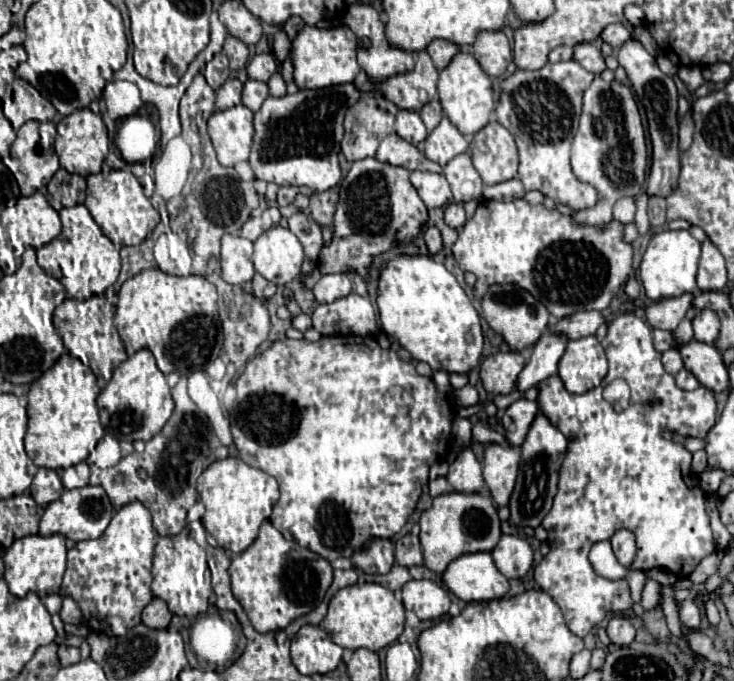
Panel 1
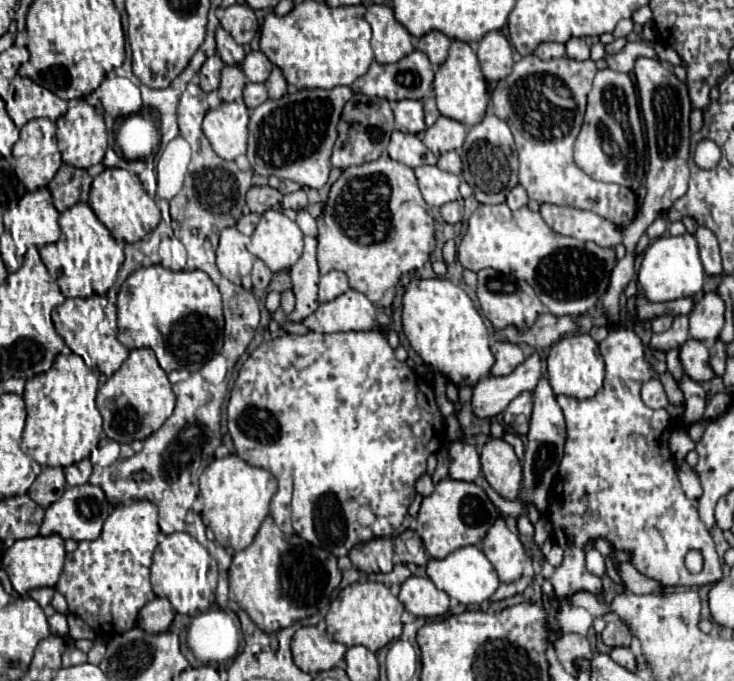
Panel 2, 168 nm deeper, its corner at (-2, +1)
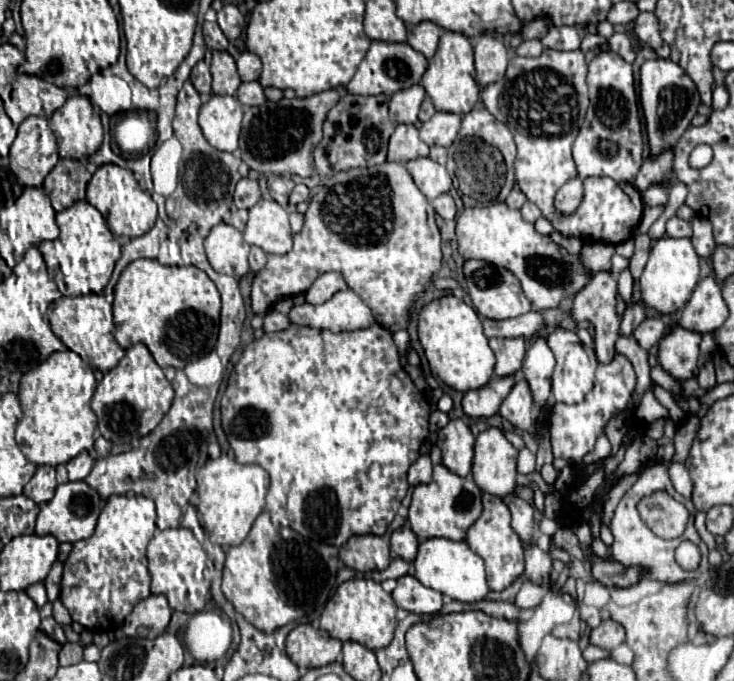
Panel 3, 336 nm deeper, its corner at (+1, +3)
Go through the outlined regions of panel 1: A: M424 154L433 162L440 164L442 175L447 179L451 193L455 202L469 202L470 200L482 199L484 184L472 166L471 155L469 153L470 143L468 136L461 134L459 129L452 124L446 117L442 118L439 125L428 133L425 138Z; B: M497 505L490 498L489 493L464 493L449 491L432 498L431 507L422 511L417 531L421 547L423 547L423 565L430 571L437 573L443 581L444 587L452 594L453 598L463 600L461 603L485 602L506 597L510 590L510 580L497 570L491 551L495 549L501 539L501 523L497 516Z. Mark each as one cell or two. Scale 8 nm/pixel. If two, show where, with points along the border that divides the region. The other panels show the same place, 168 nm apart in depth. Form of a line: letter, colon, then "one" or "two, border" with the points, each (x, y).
A: two, border (468, 152), (464, 151), (454, 155), (441, 166)
B: two, border (489, 553), (487, 551), (463, 553), (455, 557), (440, 575)

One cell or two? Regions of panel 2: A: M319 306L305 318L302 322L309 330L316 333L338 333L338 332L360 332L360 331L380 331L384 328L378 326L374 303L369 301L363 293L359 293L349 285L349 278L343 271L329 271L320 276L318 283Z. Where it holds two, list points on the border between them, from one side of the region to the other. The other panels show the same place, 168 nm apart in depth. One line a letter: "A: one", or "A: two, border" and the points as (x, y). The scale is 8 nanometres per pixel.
A: two, border (352, 288), (327, 302), (319, 304)

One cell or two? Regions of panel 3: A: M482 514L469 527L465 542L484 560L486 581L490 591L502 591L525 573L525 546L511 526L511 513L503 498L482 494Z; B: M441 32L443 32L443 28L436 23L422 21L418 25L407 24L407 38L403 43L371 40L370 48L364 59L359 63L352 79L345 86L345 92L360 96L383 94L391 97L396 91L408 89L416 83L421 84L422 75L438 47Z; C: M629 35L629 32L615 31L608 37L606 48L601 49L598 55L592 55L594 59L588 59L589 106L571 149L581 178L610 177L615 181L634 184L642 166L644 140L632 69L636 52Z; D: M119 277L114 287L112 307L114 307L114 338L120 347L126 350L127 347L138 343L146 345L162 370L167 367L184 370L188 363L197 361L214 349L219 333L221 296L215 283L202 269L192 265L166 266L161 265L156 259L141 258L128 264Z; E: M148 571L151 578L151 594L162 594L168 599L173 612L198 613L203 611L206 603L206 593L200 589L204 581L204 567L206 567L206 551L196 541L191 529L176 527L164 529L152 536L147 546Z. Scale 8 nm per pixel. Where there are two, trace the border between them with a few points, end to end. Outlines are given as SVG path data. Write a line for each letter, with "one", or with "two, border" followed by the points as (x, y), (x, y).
A: one
B: two, border (405, 42), (415, 50), (418, 50), (428, 60)
C: two, border (606, 48), (617, 52), (631, 64)
D: one
E: one

